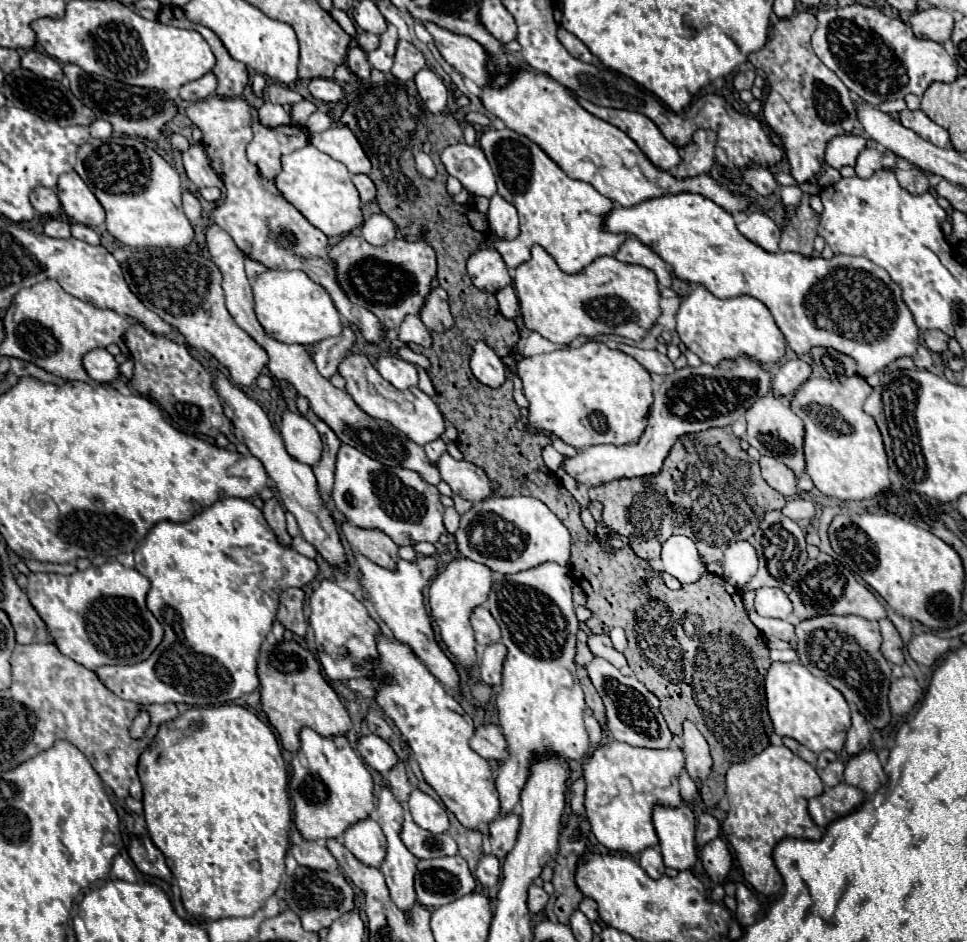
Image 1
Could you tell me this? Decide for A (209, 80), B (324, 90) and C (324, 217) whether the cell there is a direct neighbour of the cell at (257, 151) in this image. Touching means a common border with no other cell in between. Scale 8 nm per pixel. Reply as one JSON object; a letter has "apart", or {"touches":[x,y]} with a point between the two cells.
{"A":"apart","B":"apart","C":{"touches":[286,154]}}

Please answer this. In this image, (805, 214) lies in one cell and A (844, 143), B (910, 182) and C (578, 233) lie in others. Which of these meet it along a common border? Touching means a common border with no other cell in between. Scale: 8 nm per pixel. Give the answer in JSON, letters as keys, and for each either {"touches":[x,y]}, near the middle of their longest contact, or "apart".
{"A":"apart","B":"apart","C":"apart"}

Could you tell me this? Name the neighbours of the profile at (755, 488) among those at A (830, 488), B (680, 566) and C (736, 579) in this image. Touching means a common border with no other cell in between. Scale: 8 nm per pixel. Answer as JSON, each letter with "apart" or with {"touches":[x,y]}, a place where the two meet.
{"A":"apart","B":{"touches":[690,539]},"C":{"touches":[726,548]}}

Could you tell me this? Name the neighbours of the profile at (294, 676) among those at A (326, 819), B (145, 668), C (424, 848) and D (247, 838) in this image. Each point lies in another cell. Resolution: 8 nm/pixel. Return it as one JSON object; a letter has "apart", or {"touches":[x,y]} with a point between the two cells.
{"A":{"touches":[318,735]},"B":{"touches":[257,662]},"C":"apart","D":{"touches":[276,733]}}

